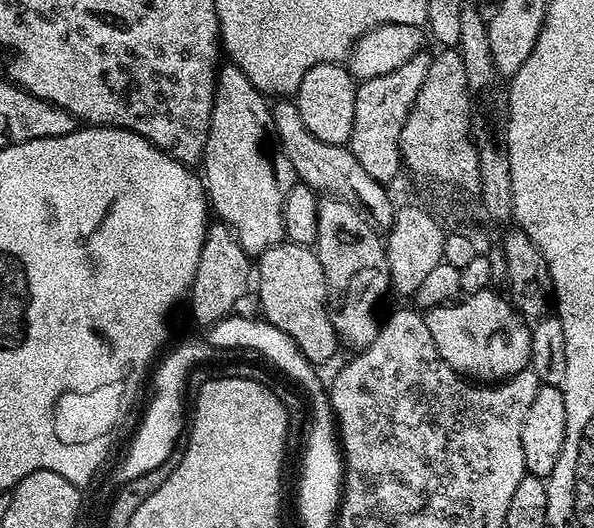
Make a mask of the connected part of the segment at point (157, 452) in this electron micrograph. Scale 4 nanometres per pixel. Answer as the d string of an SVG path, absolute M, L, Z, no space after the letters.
M206 340L200 342L186 342L176 347L153 371L152 392L146 412L138 426L132 440L130 450L127 452L120 466L112 472L112 480L116 486L127 483L156 472L171 454L181 432L183 435L184 418L182 416L182 400L184 386L190 370L216 356L216 350Z

